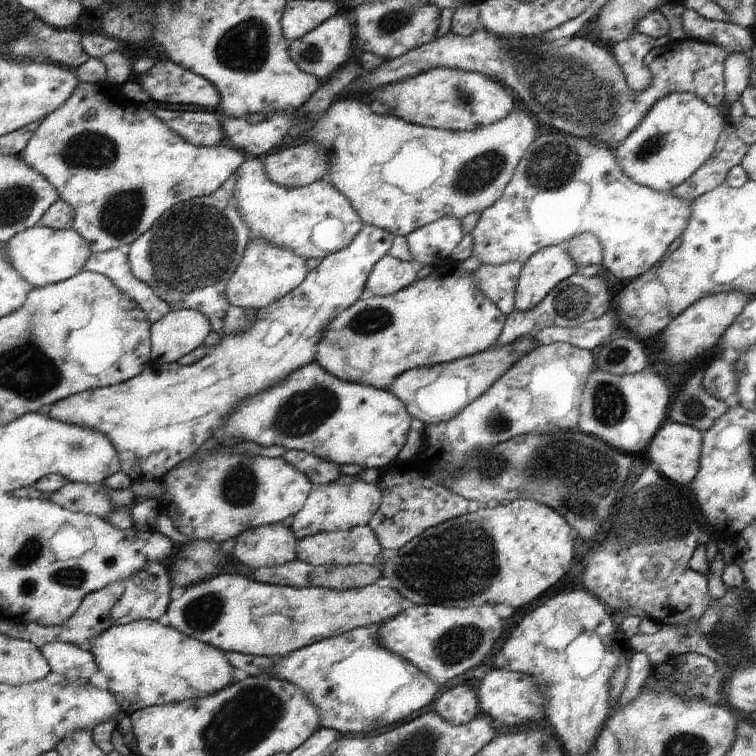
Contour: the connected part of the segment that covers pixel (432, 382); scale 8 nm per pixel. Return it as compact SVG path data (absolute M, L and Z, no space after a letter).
M534 335L513 341L506 346L492 346L484 352L460 360L444 363L441 365L422 367L408 370L400 374L394 384L388 388L400 402L406 406L410 416L422 420L424 425L446 422L458 414L466 405L480 398L482 394L496 384L520 358L536 350L540 344L534 340Z

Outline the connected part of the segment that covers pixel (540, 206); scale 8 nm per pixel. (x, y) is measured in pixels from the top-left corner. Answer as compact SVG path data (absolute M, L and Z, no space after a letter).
M558 132L555 134L538 135L538 138L532 142L528 150L524 153L522 160L516 166L516 170L512 175L512 180L504 188L502 198L498 198L490 208L486 208L484 212L480 213L480 218L472 230L472 256L476 256L483 265L490 266L502 266L502 264L508 264L508 262L518 262L518 264L524 264L528 258L534 256L537 252L540 252L543 248L550 248L550 246L562 246L572 238L575 238L579 234L593 234L602 245L603 250L603 262L604 265L612 274L620 278L622 281L631 281L642 276L645 272L650 271L653 265L665 256L668 252L670 244L680 238L686 226L688 226L688 220L692 216L692 200L680 200L676 198L672 192L656 192L651 188L642 186L633 180L630 180L618 166L614 150L609 146L604 146L600 142L594 142L588 140L588 138L574 138L569 134Z

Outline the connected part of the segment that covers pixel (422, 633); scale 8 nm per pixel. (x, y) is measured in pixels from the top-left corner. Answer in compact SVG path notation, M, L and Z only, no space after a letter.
M414 605L381 624L378 642L442 686L462 672L483 664L482 660L494 650L505 623L494 606L469 606L458 610L440 605Z

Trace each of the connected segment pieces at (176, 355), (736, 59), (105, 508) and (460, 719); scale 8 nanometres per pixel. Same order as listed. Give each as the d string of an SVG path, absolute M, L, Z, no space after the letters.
M192 309L172 310L164 318L151 323L150 342L152 347L152 365L162 366L163 364L173 364L186 356L199 346L204 344L204 338L210 334L211 322L209 318Z
M730 54L723 64L724 103L730 106L739 101L749 81L750 62L748 54Z
M69 481L54 494L46 497L50 499L50 502L54 502L66 510L97 516L102 520L108 520L108 514L116 506L104 490L102 483L88 484Z
M468 684L446 690L440 698L430 703L430 710L452 726L468 724L480 713L477 693Z

